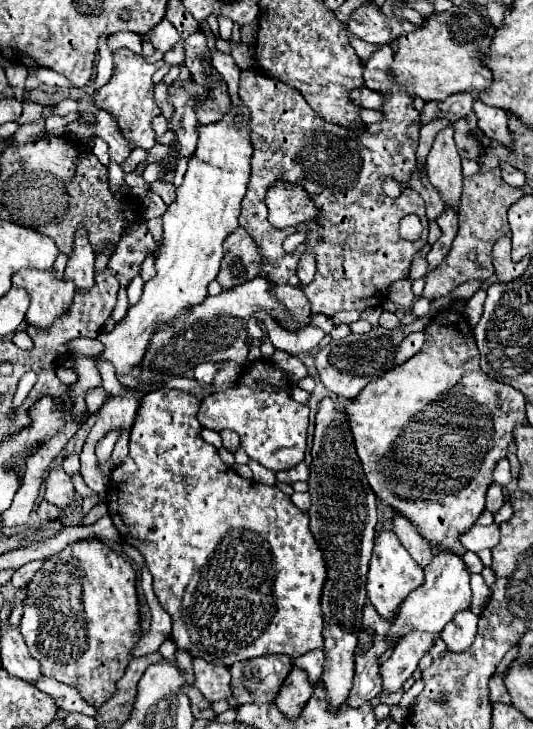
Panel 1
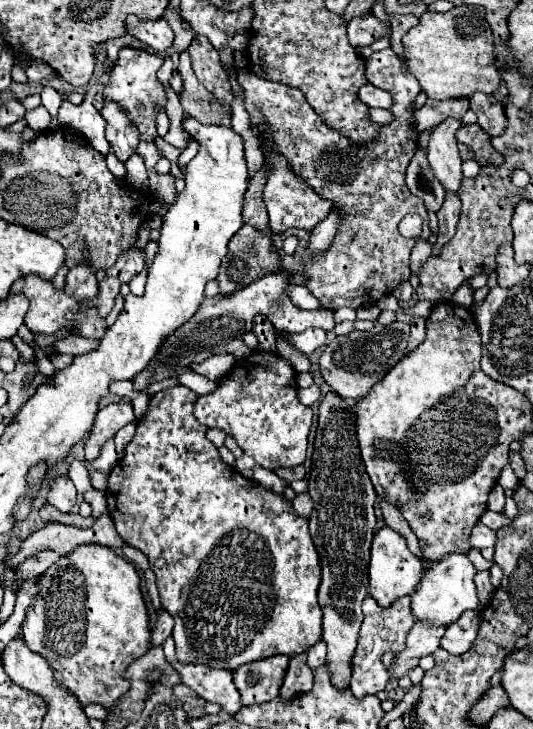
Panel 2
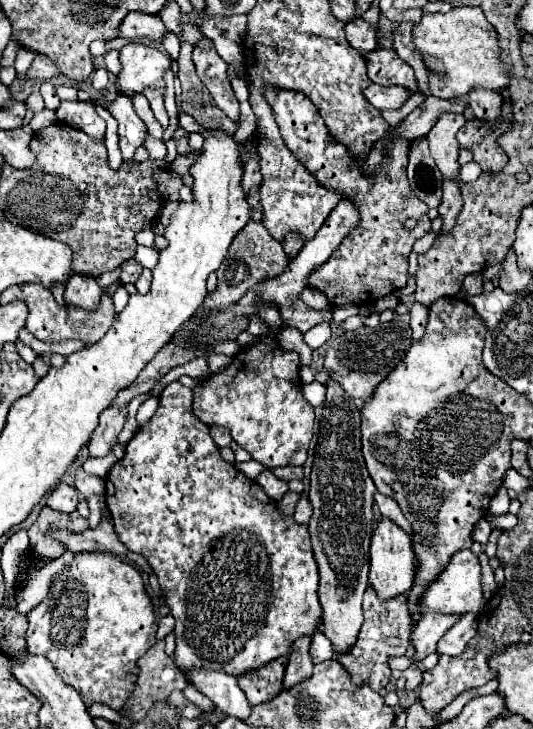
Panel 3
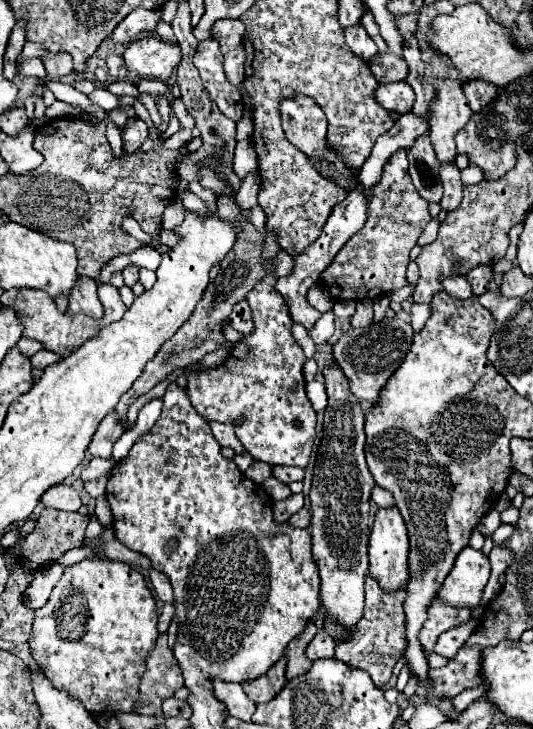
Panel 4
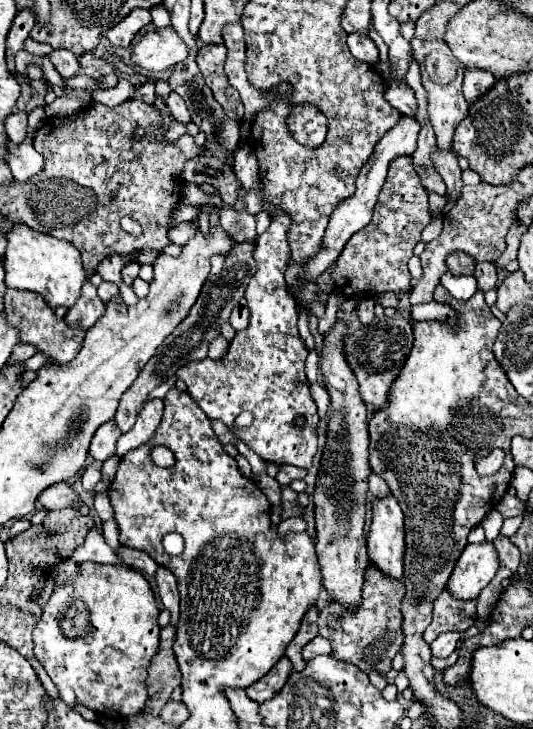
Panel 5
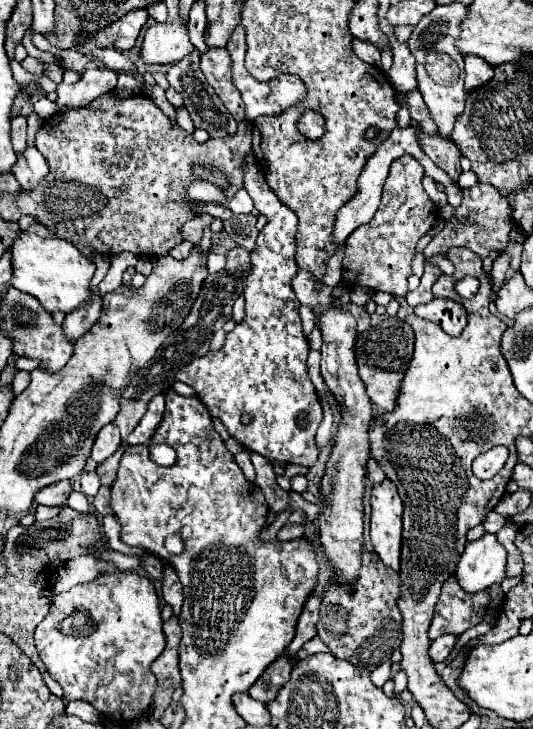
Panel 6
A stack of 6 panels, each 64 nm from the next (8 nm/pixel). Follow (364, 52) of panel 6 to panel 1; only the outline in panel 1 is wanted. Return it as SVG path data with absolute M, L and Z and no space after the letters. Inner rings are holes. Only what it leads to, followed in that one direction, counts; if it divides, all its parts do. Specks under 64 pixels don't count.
M372 2L360 8L360 12L354 12L348 20L348 30L352 36L370 42L370 44L390 44L400 34L412 32L418 26L410 22L400 22L396 18L386 18L380 8Z

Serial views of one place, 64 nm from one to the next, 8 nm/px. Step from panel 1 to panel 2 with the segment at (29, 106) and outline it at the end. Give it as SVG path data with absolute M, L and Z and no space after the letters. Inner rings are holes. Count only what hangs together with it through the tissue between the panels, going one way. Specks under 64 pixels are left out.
M36 108L36 110L28 110L26 112L26 120L28 120L32 130L40 132L40 130L46 130L50 126L52 116L50 116L50 112L46 108Z

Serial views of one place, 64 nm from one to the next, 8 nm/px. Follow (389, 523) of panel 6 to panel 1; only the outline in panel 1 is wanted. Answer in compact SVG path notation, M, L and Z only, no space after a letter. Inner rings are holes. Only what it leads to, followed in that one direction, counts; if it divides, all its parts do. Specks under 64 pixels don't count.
M382 530L374 540L374 550L370 558L370 570L368 570L368 600L376 608L380 616L394 616L398 606L406 600L406 596L418 588L424 580L422 566L408 554L408 550L402 546L398 536L392 530Z

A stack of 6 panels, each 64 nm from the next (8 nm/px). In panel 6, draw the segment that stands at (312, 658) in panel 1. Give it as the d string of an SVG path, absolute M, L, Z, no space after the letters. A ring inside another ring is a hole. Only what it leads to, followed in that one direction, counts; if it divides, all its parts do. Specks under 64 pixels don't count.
M314 636L312 640L308 640L298 652L296 652L296 658L290 658L292 662L296 662L296 660L304 660L306 656L310 656L310 654L318 654L318 652L328 652L328 646L318 638L318 636Z

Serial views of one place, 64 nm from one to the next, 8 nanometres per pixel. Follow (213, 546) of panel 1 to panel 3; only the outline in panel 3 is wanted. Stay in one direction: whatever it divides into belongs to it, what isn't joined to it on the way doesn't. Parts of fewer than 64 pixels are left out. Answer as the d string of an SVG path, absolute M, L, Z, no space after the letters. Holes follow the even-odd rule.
M172 382L162 390L160 406L158 406L156 414L152 416L152 420L146 426L142 426L134 434L134 438L126 446L124 458L118 460L106 476L106 506L112 514L114 530L120 538L120 542L126 544L128 550L142 554L148 560L148 564L152 566L152 570L158 576L158 582L166 594L166 604L168 604L172 616L176 618L174 660L176 660L178 668L186 674L186 678L192 672L192 668L218 670L218 672L226 672L236 678L240 678L242 674L246 674L254 668L262 668L280 656L288 656L290 646L296 638L312 636L316 630L316 622L322 616L322 608L318 602L318 568L316 568L316 560L314 560L312 548L310 548L308 526L296 524L294 518L280 516L276 504L266 496L264 490L262 490L262 500L250 496L250 490L252 490L252 480L242 476L234 468L234 464L222 460L220 450L208 432L208 426L192 414L192 390L182 386L180 382Z

